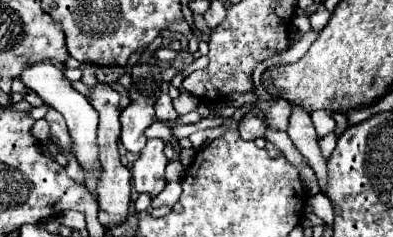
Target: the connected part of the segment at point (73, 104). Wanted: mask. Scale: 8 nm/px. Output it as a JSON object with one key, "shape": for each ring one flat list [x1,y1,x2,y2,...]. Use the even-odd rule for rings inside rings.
{"shape":[[41,61,31,67,25,67,25,71,21,73,21,81,27,85,27,89,35,91,43,99,43,103,55,107,65,117,65,123,67,123,69,135,71,135,71,143,73,143,73,153,75,153,79,165,83,167,83,171,85,173,101,171,99,145,97,145,97,111,91,107,87,97,81,95,79,91,75,91,69,85,69,81,65,79,63,71,59,71,49,61]]}

